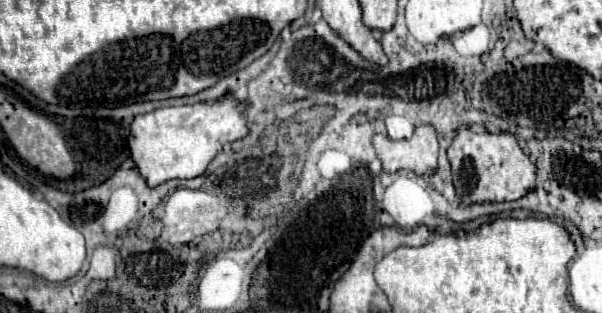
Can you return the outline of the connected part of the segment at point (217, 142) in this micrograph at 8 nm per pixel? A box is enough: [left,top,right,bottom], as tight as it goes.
[129,91,247,187]

